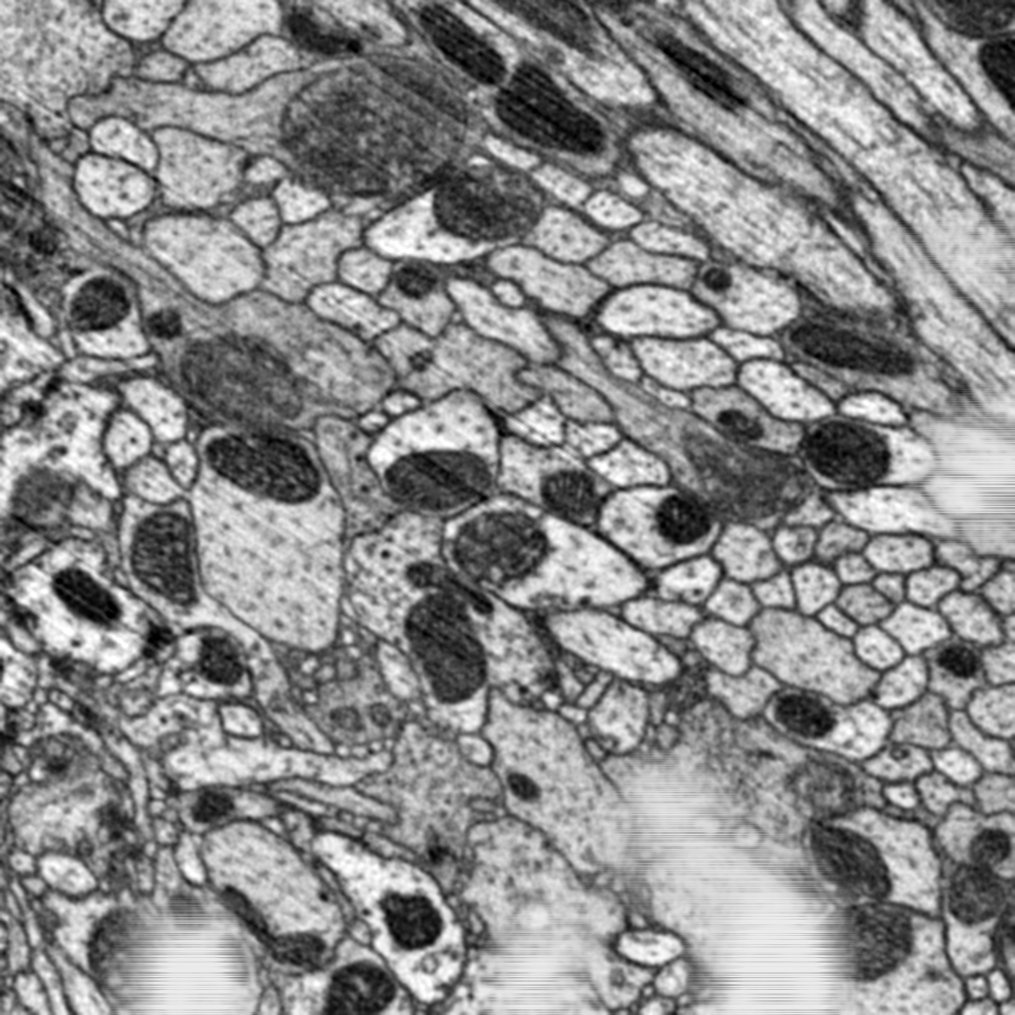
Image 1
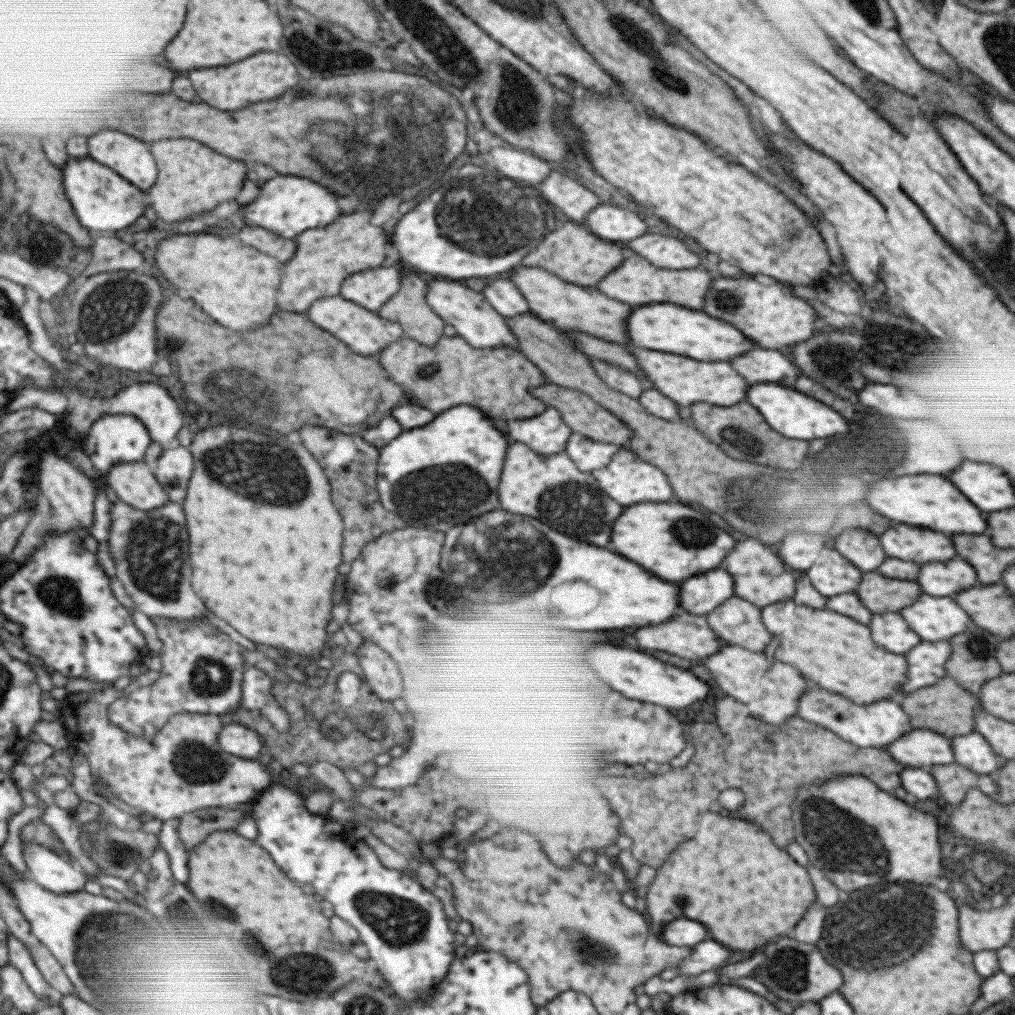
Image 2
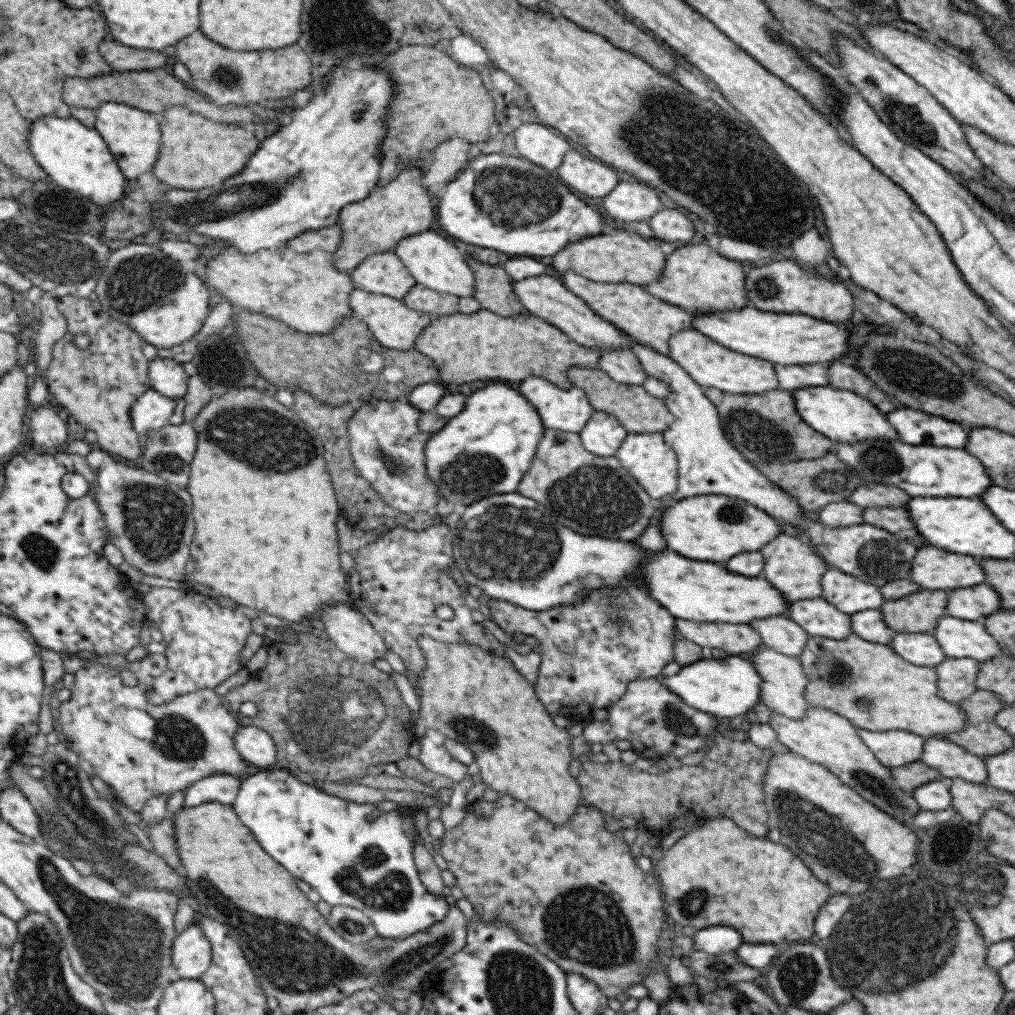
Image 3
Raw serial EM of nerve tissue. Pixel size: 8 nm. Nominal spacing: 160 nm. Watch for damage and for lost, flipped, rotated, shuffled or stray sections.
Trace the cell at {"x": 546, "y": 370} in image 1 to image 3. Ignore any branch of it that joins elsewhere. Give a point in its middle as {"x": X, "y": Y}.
{"x": 639, "y": 413}

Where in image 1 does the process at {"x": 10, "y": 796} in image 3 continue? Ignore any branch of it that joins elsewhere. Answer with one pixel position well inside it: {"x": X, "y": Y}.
{"x": 60, "y": 870}

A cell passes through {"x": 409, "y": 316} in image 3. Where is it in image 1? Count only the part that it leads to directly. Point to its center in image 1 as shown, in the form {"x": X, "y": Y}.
{"x": 336, "y": 303}

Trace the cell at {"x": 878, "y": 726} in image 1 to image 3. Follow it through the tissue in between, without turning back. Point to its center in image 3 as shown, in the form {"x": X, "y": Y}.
{"x": 892, "y": 749}

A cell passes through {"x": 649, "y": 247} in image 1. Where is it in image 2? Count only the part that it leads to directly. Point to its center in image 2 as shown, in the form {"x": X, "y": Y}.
{"x": 665, "y": 253}

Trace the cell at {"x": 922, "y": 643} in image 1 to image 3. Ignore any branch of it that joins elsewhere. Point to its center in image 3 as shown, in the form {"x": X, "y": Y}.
{"x": 958, "y": 639}

